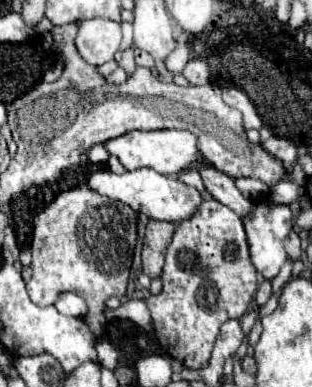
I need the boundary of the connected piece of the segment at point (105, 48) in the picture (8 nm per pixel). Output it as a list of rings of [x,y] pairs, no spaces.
[[[89,19],[79,23],[75,47],[79,55],[91,63],[91,65],[103,65],[113,59],[113,55],[118,51],[125,51],[129,48],[130,43],[124,46],[126,38],[124,29],[132,30],[133,21],[103,21],[103,19]]]

